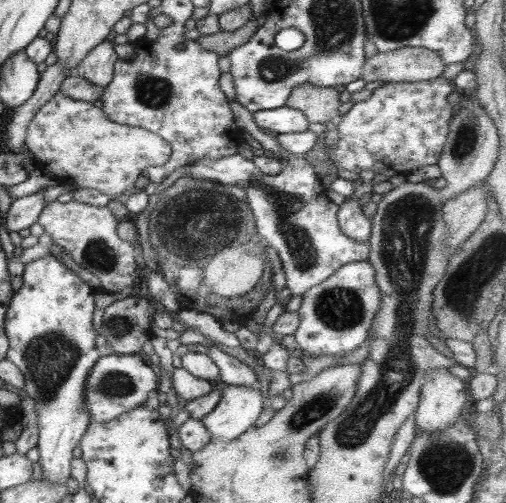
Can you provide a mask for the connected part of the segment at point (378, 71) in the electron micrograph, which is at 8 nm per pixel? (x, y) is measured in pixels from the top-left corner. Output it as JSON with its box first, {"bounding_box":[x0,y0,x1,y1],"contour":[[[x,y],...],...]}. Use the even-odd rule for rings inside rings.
{"bounding_box":[360,47,442,82],"contour":[[[404,47],[390,52],[376,52],[362,62],[360,76],[364,82],[420,82],[441,76],[442,59],[431,50]]]}

